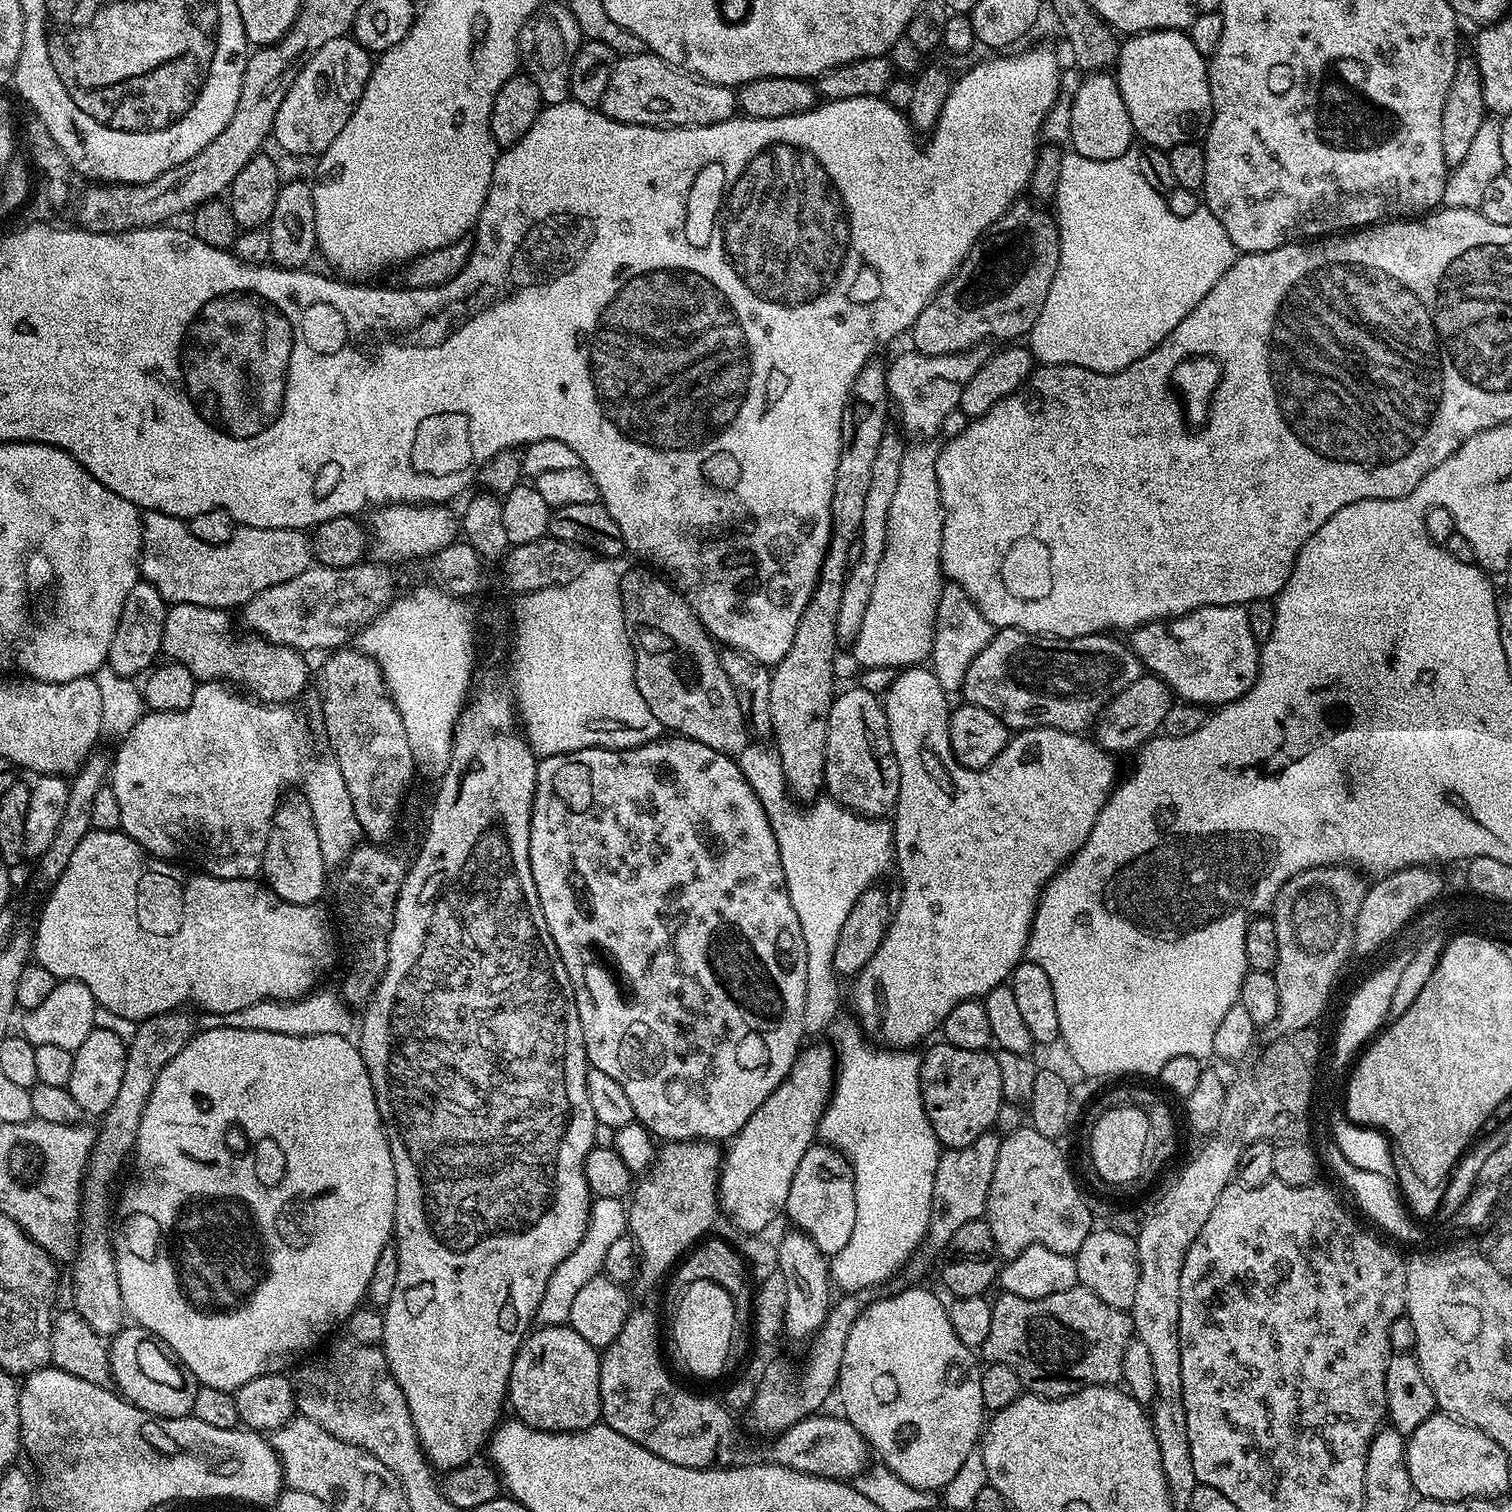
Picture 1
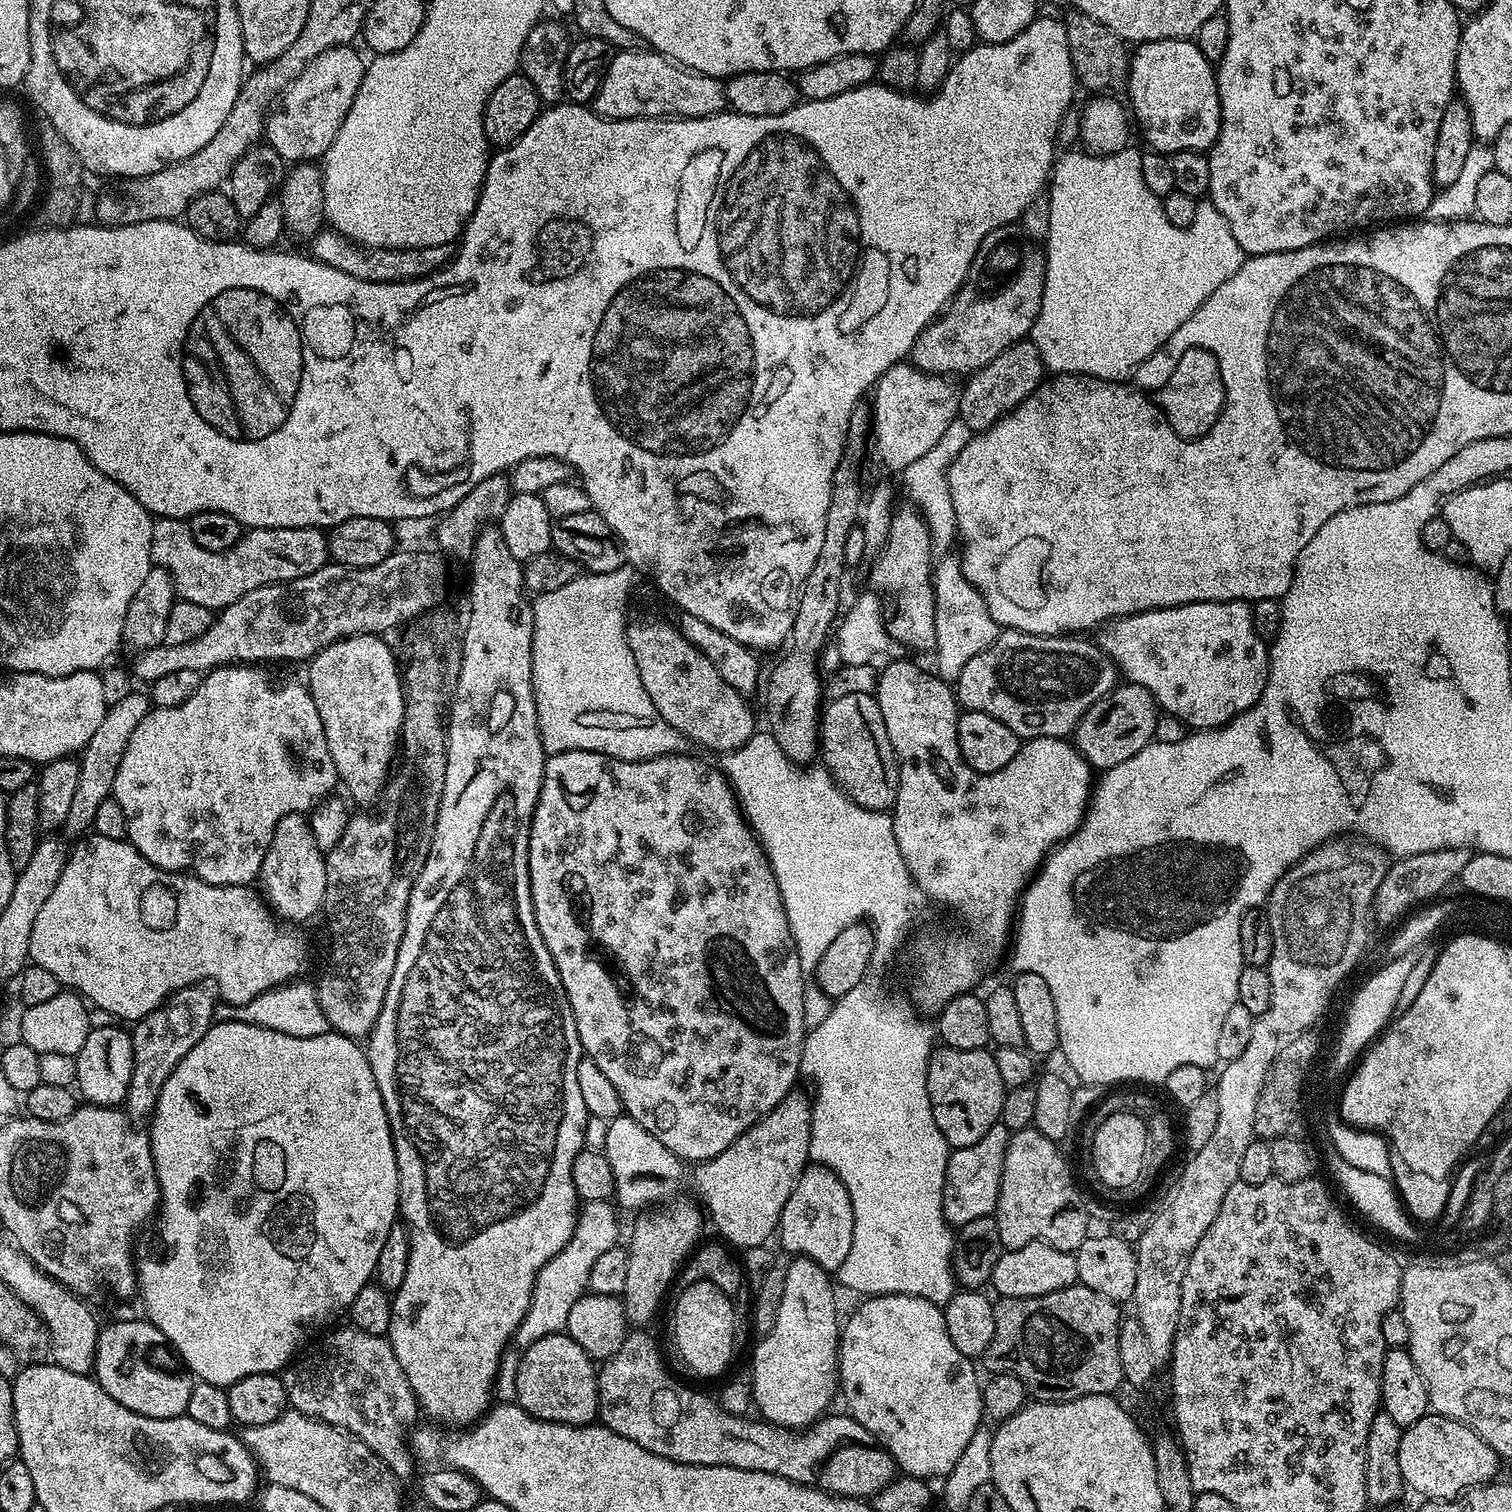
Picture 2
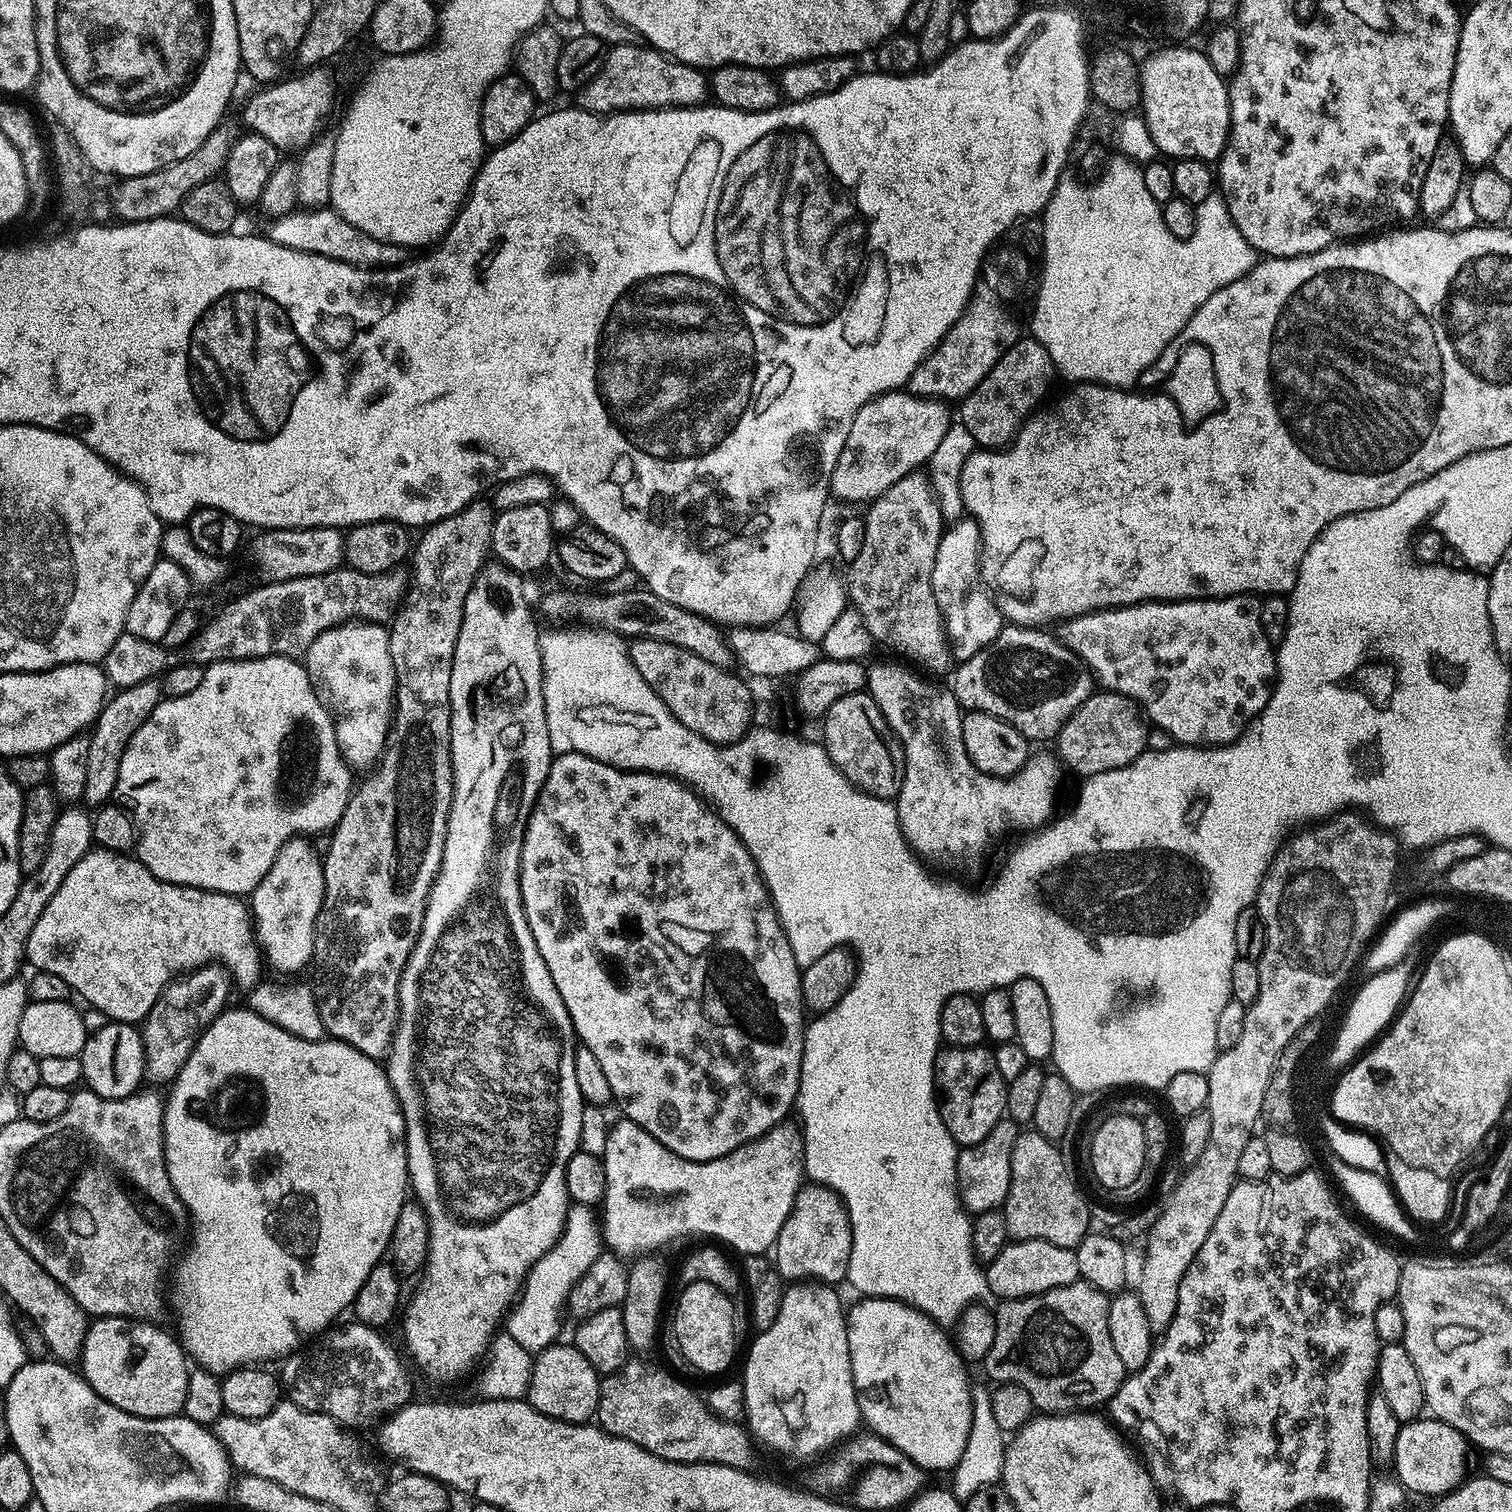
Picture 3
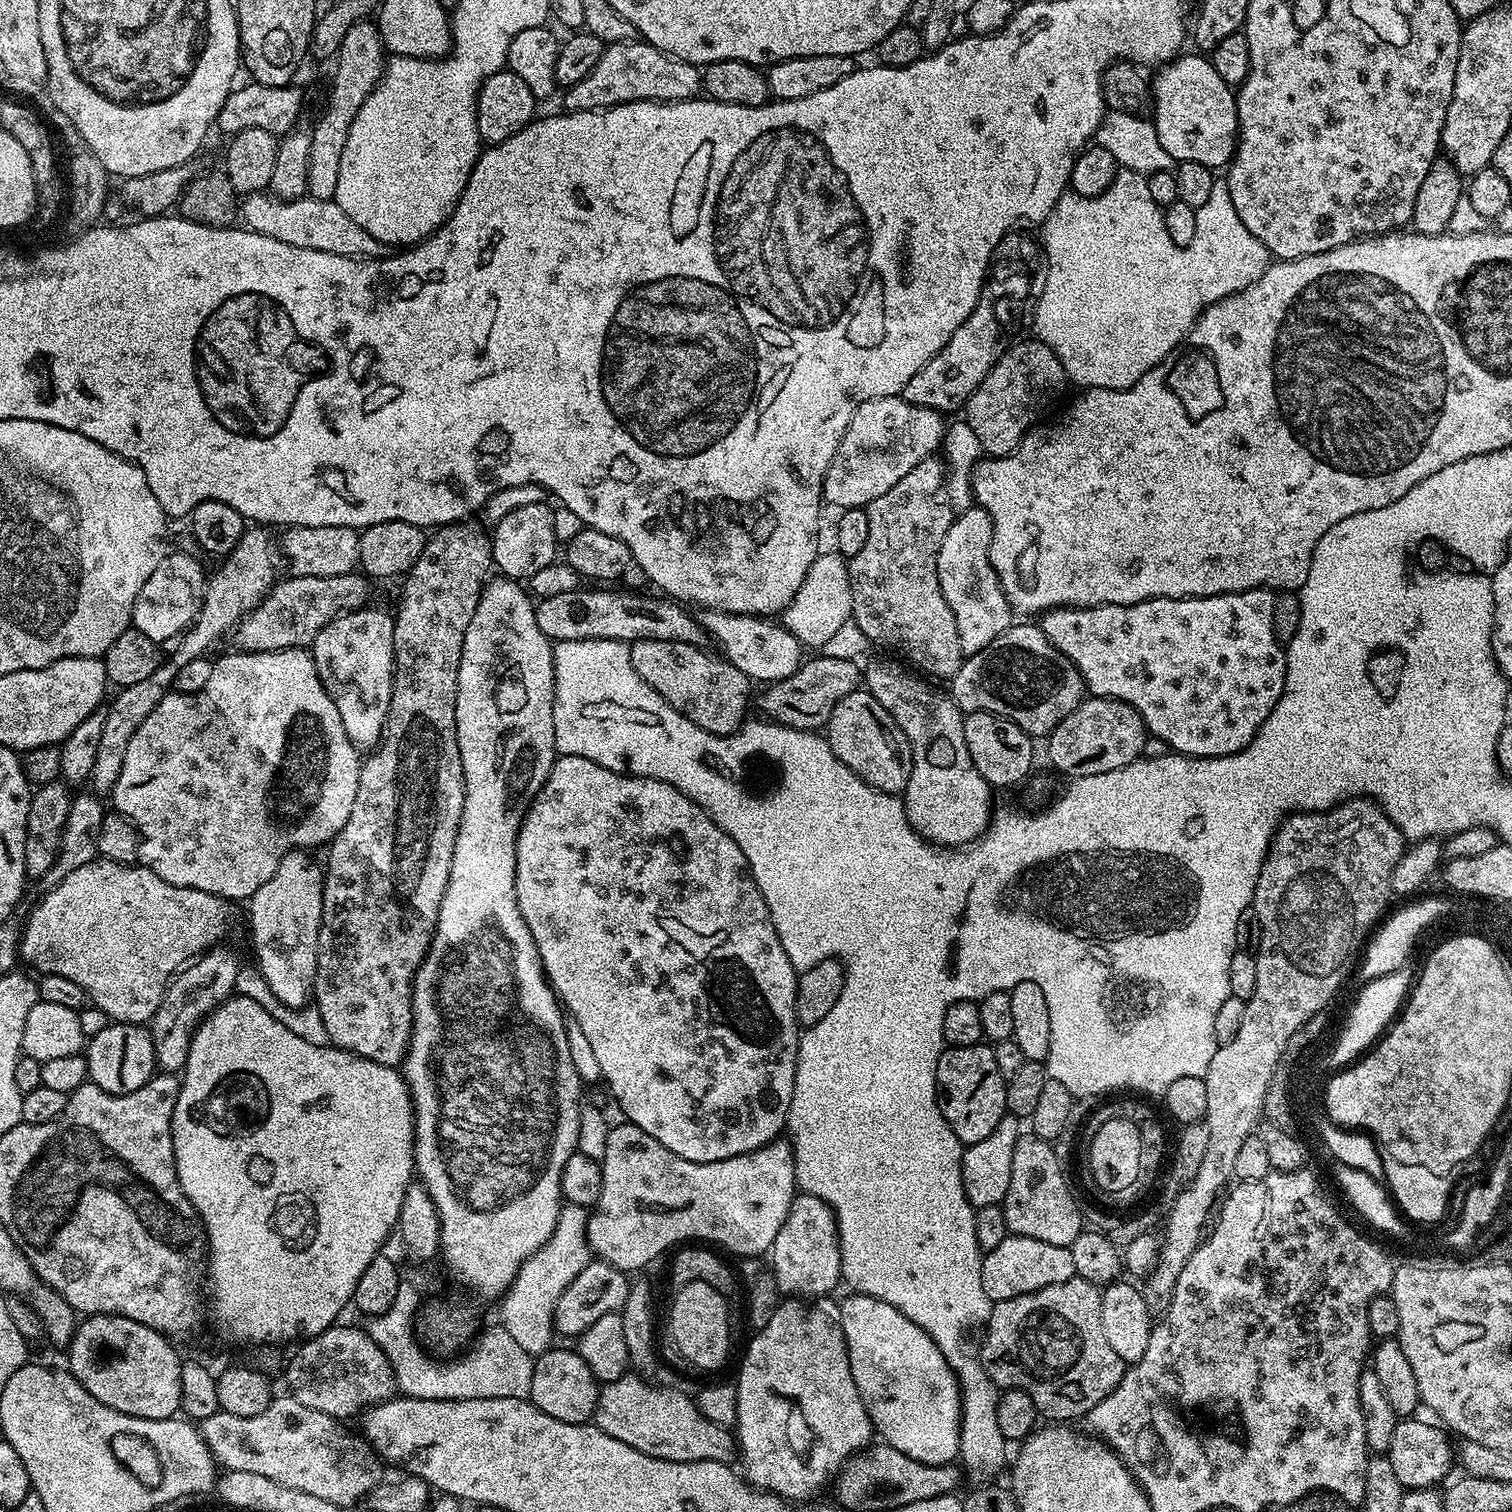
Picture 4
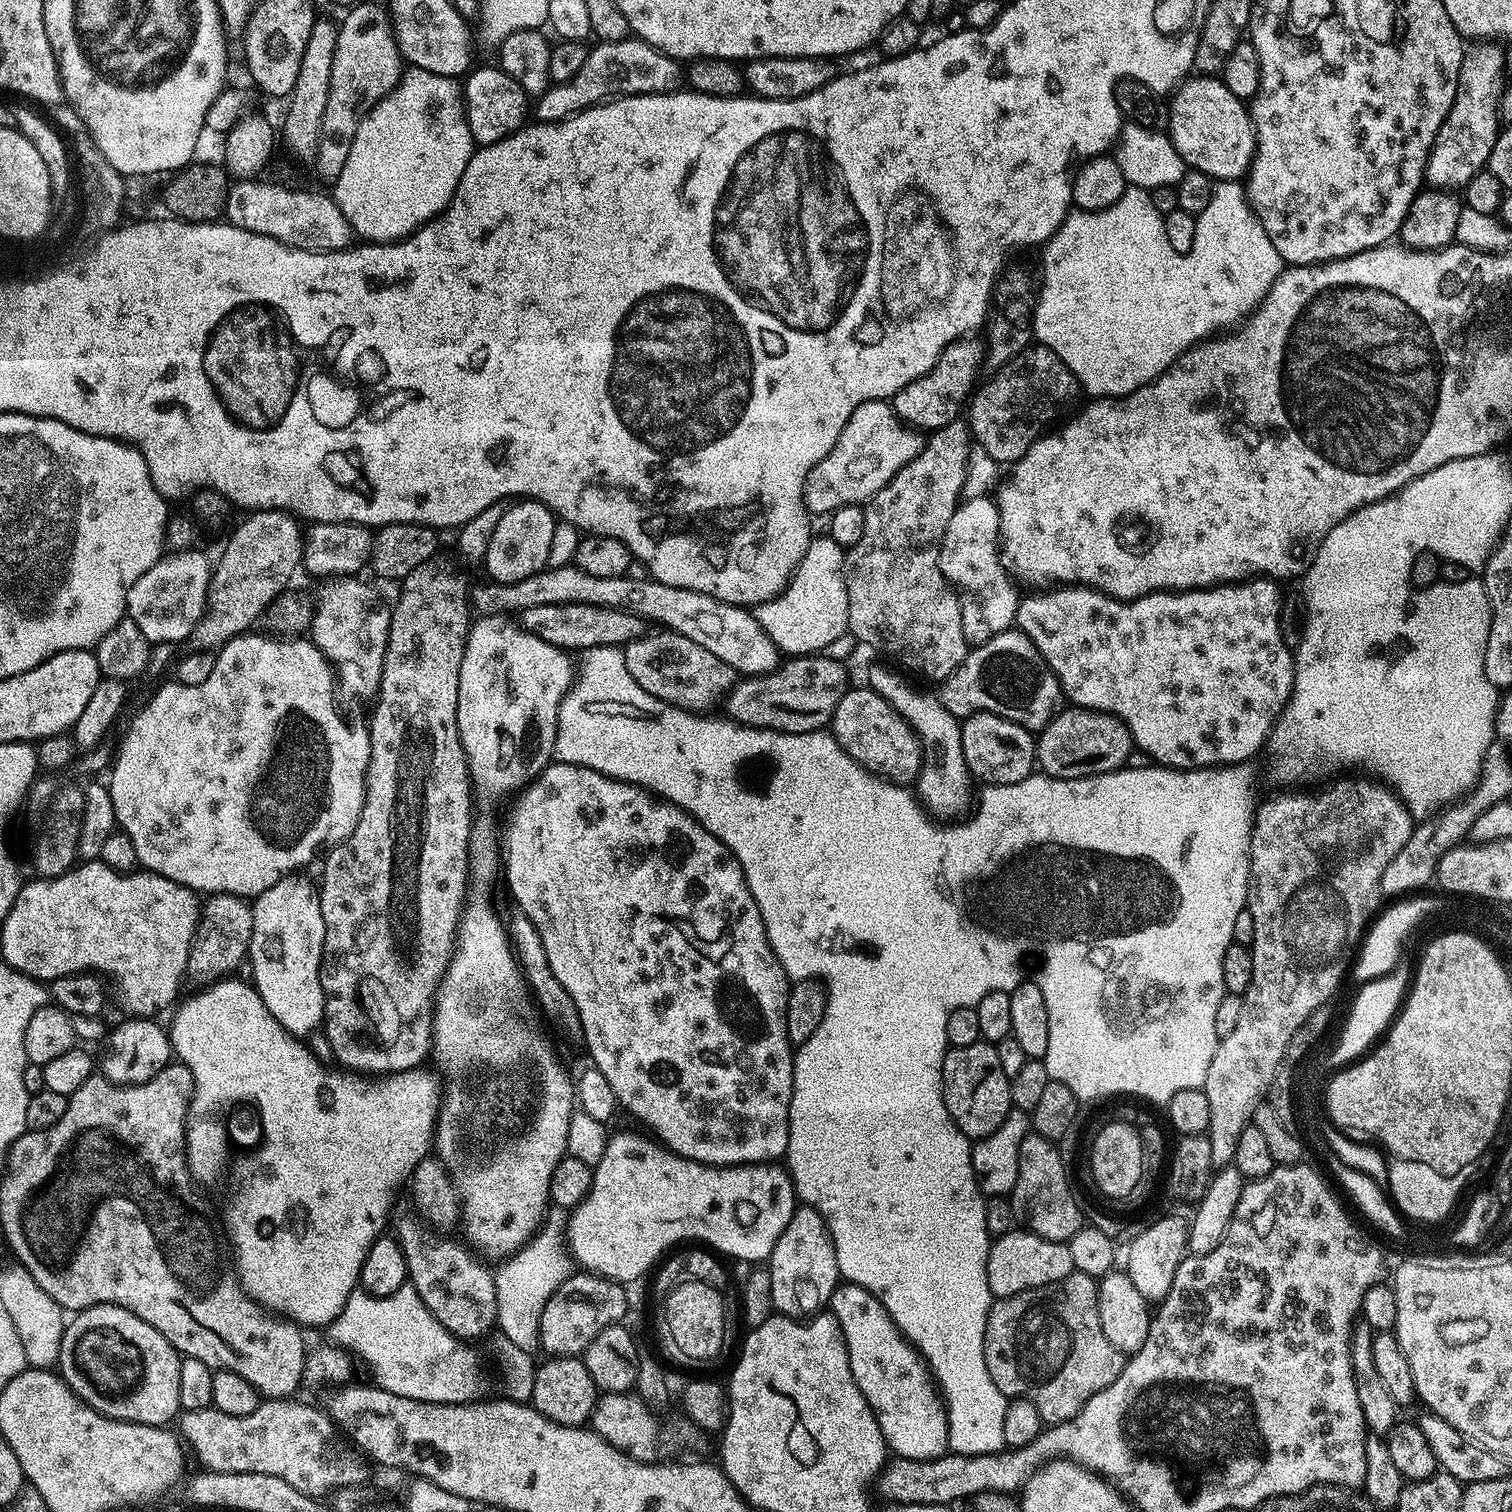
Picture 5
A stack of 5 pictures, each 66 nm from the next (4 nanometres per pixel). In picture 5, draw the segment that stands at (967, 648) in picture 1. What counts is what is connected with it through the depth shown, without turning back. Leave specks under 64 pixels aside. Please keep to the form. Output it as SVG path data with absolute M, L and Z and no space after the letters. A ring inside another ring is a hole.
M991 495L975 496L957 503L954 518L950 518L950 526L946 526L946 534L940 543L940 569L959 595L962 610L962 634L972 646L985 644L990 638L1009 631L1016 623L1017 585L998 551L999 544L1000 512Z

